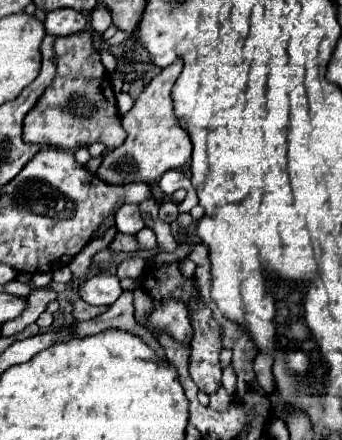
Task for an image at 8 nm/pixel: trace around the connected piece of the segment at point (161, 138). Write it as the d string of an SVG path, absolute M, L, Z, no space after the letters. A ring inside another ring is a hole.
M180 59L174 61L170 67L162 69L138 95L134 107L122 117L122 127L126 129L128 137L120 147L112 149L110 153L102 157L102 163L96 175L104 183L128 185L134 181L144 181L152 185L156 179L162 177L162 173L170 169L180 169L190 159L192 143L190 143L188 133L184 133L184 129L176 125L176 117L172 111L172 99L170 99L170 89L174 81L178 79L178 65L180 65ZM132 161L136 167L132 167Z

